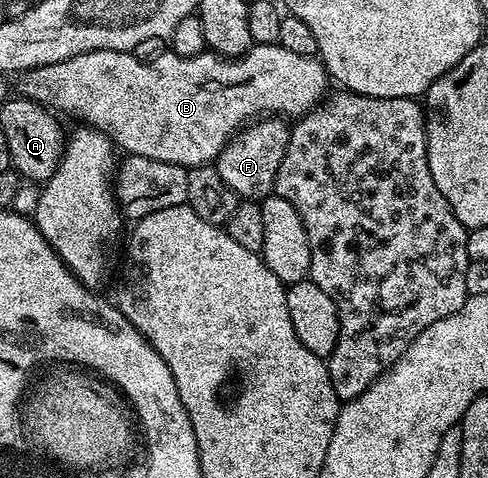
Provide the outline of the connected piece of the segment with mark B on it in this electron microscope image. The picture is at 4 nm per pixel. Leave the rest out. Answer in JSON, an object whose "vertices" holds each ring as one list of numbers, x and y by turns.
{"vertices":[[278,44,252,45,247,53,237,58,224,58,214,52,182,58,166,52,157,55,152,62,142,62,135,56,126,50,90,50,48,66,37,66,22,75,22,97,55,112,64,110,80,118,80,123,102,130,120,151,127,150,123,152,128,155,165,160,169,164,190,168,214,163,226,142,230,142,252,120,266,114,308,114,323,101,329,90,327,68,318,57,297,56,297,52,288,52]]}

